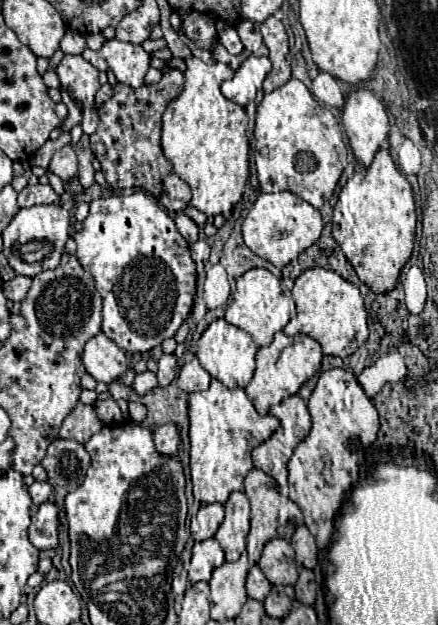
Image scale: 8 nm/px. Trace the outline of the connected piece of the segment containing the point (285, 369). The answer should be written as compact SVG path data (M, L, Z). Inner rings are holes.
M277 332L269 346L259 348L255 374L253 374L251 382L245 388L245 392L247 392L249 400L253 402L255 410L259 414L267 414L269 406L279 404L281 400L285 400L291 394L297 394L301 384L307 382L321 368L321 358L323 358L321 346L311 336L297 334L295 338L291 338L283 332Z

